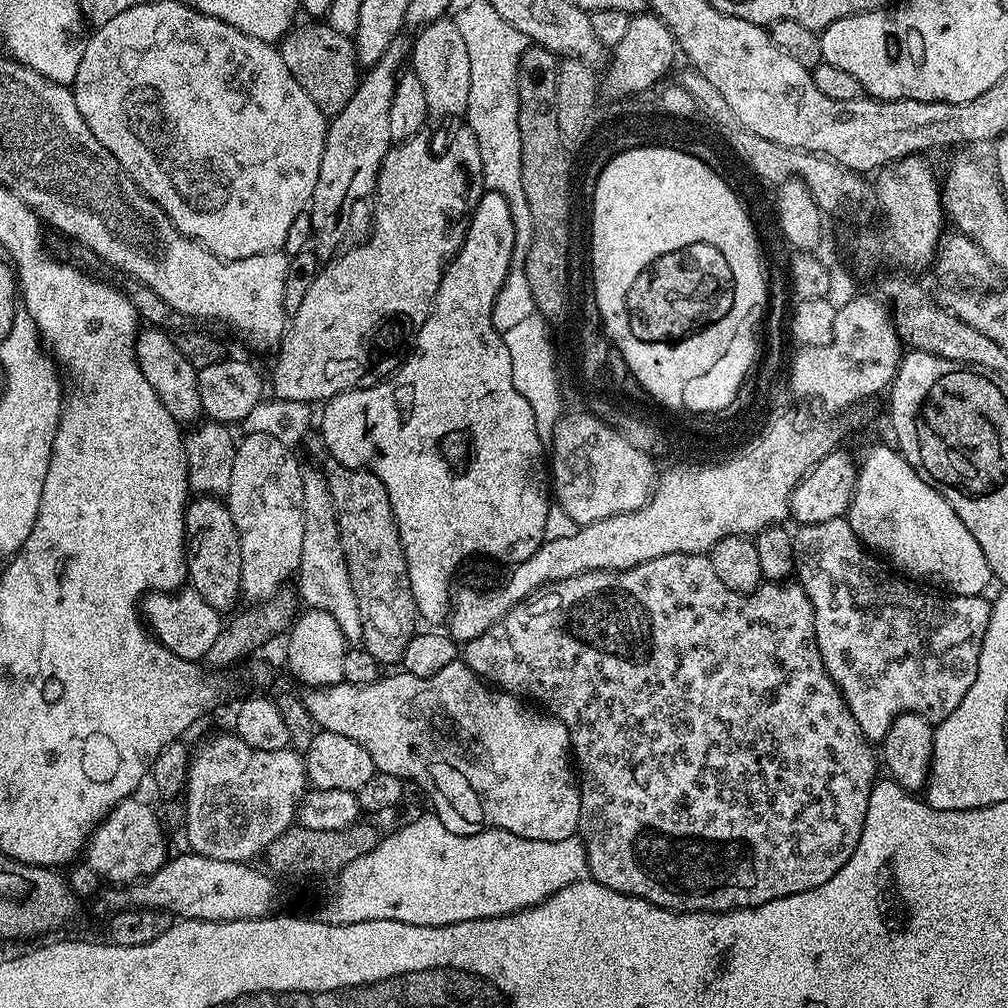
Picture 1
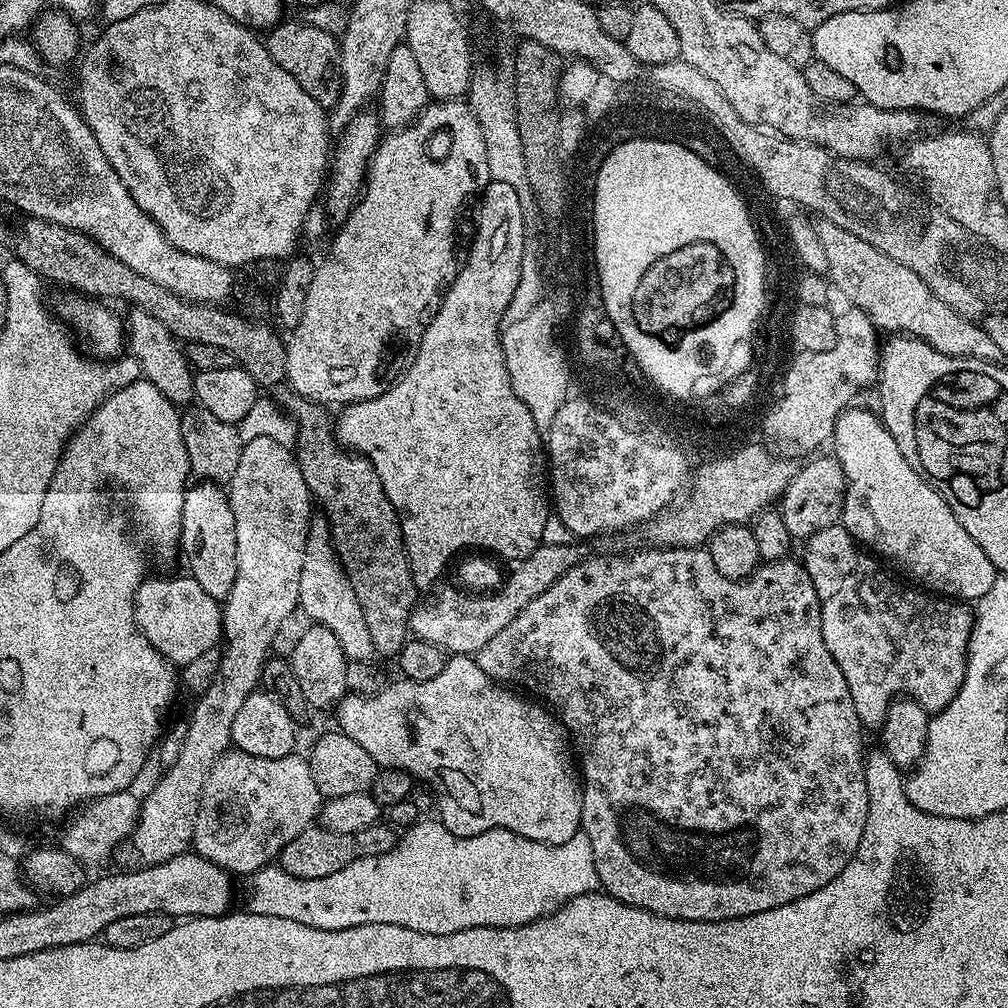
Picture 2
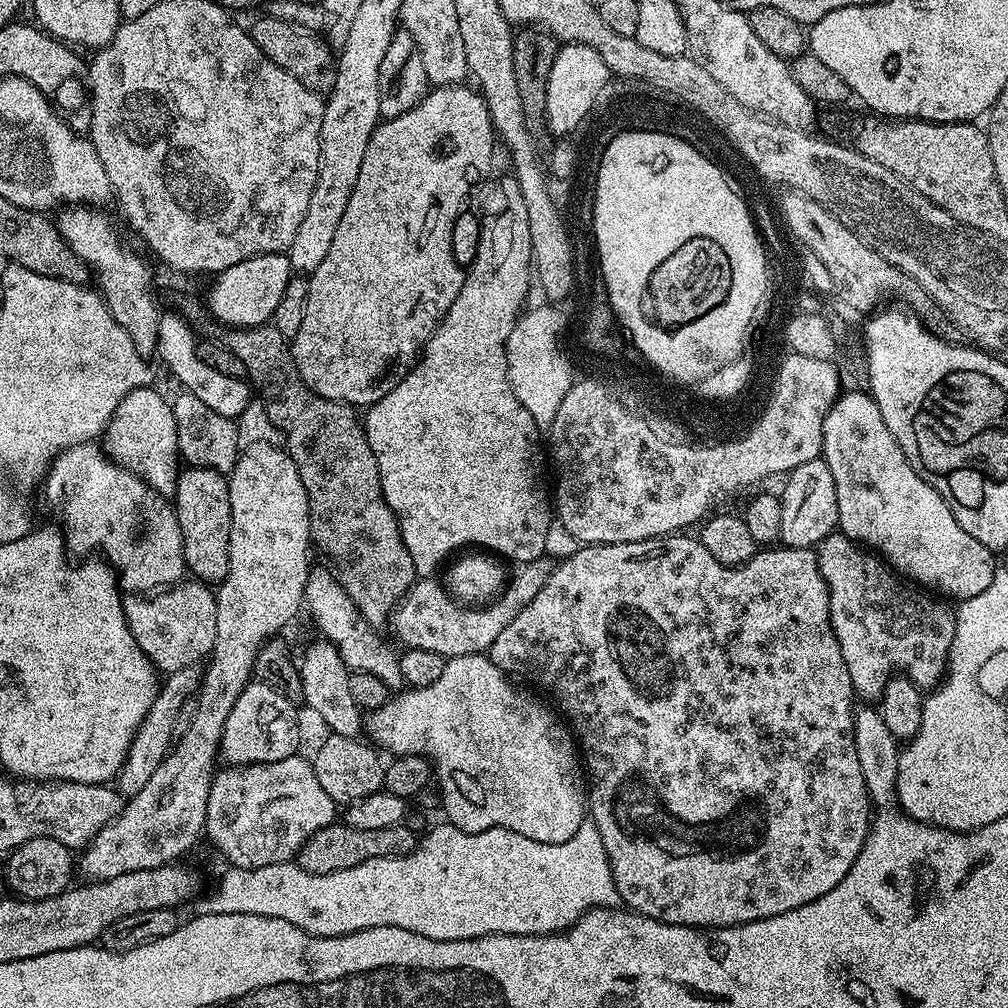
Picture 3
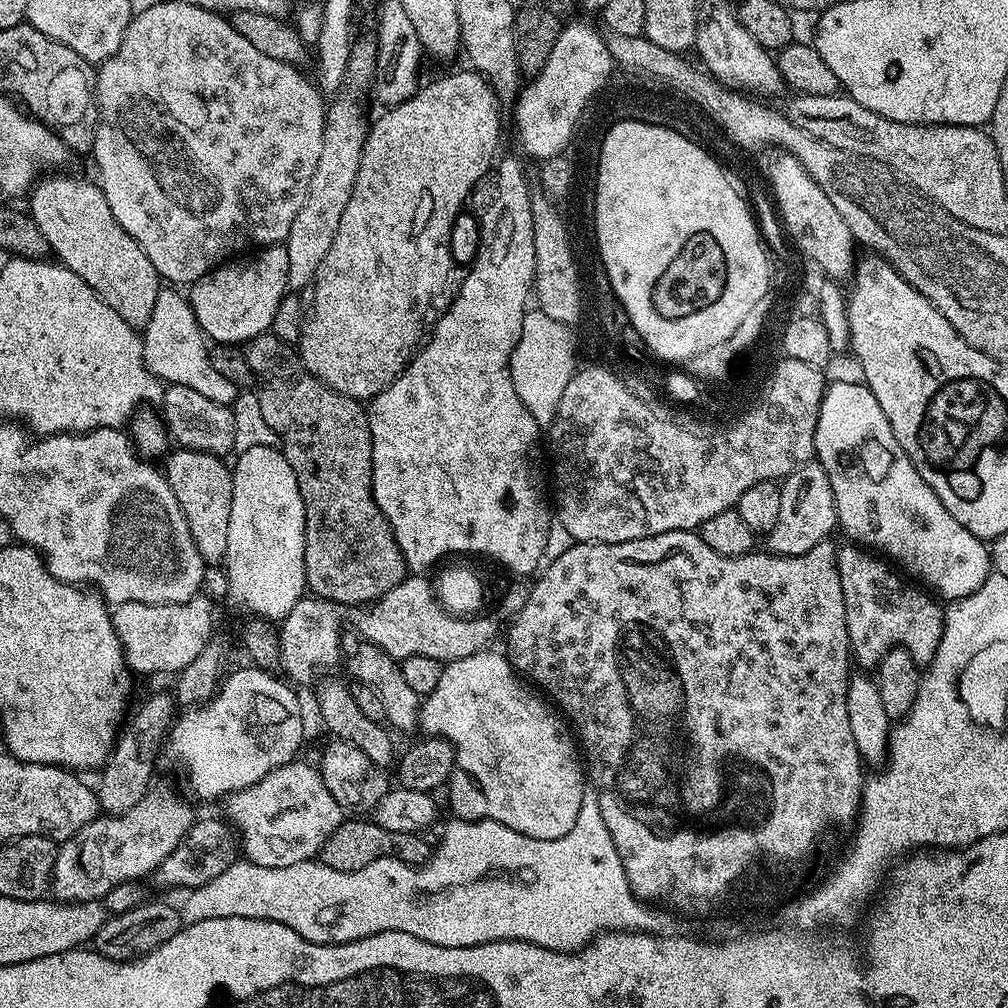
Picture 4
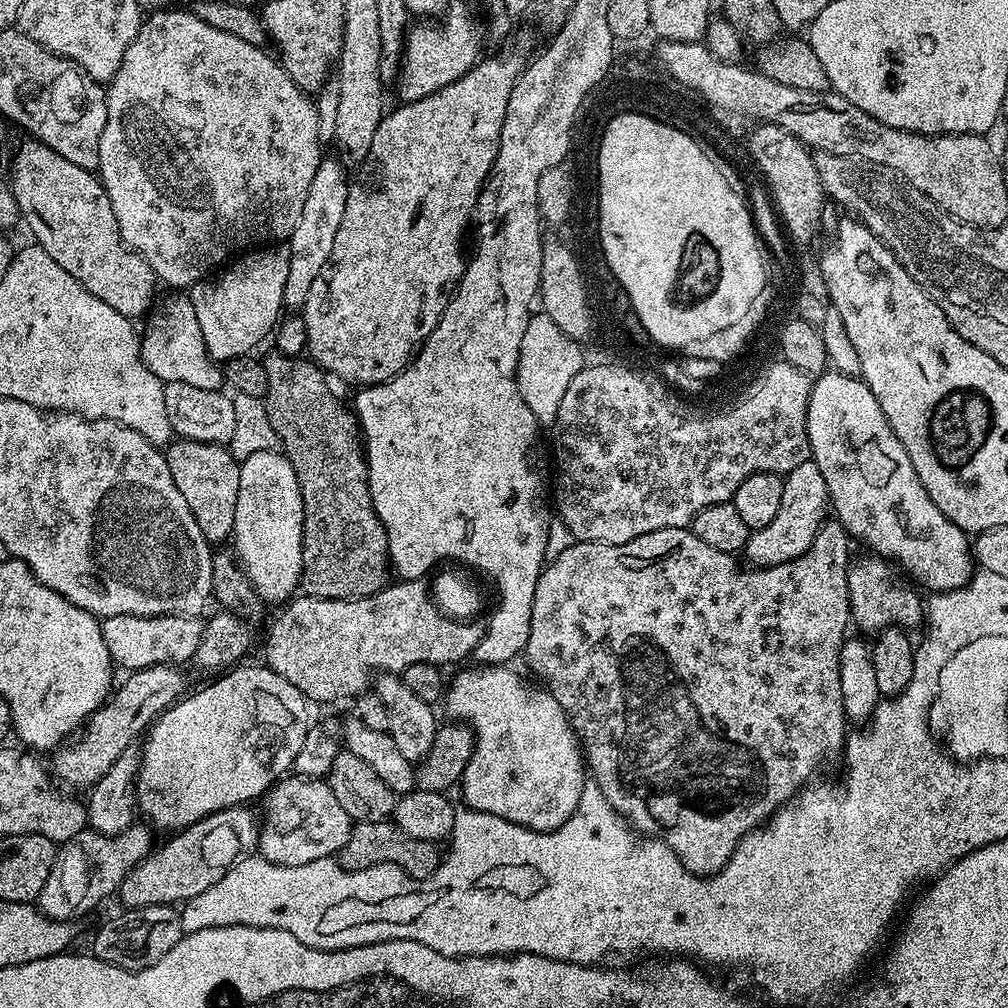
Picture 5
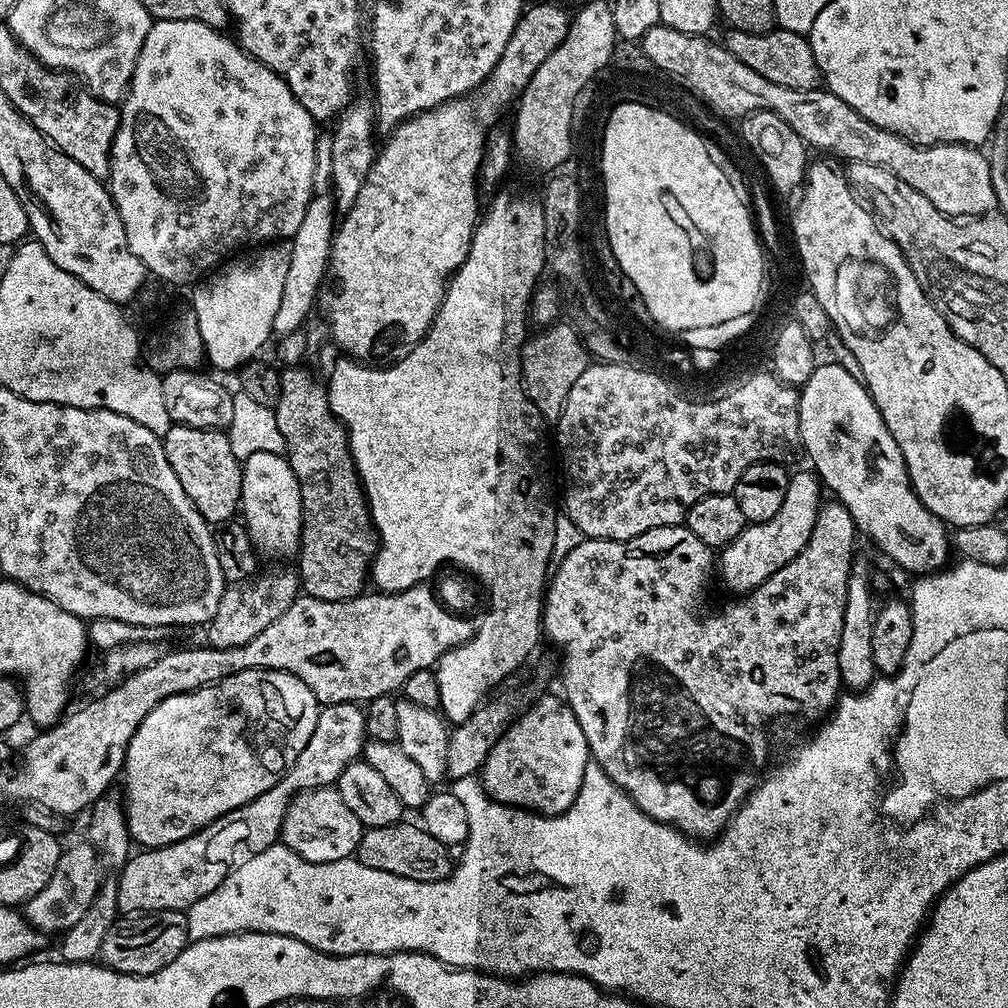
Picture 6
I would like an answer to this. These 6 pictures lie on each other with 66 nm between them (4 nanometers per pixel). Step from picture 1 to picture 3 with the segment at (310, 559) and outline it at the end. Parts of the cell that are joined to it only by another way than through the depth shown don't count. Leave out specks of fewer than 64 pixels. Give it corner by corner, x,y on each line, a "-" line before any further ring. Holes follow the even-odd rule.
313,567
308,574
304,587
303,607
312,615
316,628
321,637
338,650
342,662
354,672
374,674
390,690
400,690
405,687
402,678
402,666
397,653
380,637
381,633
362,618
358,606
346,594
346,590
336,580
335,575
327,567
-
325,568
325,569
324,569

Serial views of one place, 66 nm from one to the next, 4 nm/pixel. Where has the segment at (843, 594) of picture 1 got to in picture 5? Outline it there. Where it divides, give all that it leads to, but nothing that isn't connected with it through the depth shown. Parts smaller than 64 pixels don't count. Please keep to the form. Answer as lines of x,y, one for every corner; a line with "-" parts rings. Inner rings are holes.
875,554
864,555
868,556
862,557
861,560
853,559
848,565
851,623
855,627
857,624
861,628
859,629
861,633
869,632
869,634
893,626
905,630
913,630
912,628
916,627
919,629
926,620
926,604
922,596
920,600
921,593
903,575
898,574
897,569
889,561

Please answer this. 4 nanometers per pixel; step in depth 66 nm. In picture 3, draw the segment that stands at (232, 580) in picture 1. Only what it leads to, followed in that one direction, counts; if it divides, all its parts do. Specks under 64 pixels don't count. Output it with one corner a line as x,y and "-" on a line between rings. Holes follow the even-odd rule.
185,467
180,473
174,493
178,526
182,530
182,546
187,571
195,579
209,585
219,585
230,570
230,490
228,476
209,468

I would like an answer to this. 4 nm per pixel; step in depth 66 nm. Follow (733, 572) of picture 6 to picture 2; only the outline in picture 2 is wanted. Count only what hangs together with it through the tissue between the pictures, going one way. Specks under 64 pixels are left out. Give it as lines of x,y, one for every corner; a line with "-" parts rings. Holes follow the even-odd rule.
816,454
811,458
805,459
803,461
804,464
795,469
792,473
792,481
788,483
786,486
786,490
784,491
783,496
780,497
778,501
778,511
782,514
782,522
786,522
786,530
790,530
790,534
797,541
803,542
808,539
809,536
814,535
818,530
826,530
826,526
830,526
831,524
839,524
841,523
843,514
844,514
844,471
842,470
842,466
838,461
836,461
835,455
828,454
828,456
820,456
824,454

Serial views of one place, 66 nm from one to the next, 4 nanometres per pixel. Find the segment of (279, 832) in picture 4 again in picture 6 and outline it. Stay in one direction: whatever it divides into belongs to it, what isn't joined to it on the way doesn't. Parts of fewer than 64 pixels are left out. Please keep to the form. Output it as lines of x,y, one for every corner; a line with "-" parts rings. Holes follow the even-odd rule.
335,786
298,792
288,802
288,809
280,827
280,840
294,854
306,862
338,862
355,857
356,848
364,837
364,824
342,802
342,794

